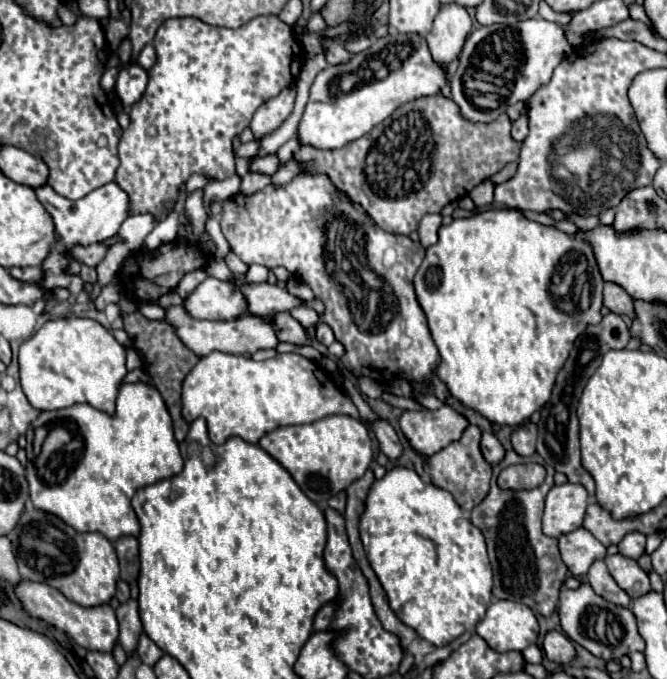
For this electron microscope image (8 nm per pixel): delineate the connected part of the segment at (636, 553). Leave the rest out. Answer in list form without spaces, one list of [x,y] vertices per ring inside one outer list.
[[[627,533],[619,543],[619,553],[631,559],[639,559],[645,553],[645,535]]]

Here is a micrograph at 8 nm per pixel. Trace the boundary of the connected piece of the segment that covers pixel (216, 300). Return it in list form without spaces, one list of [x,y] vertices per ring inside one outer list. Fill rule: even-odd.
[[[207,277],[187,299],[183,299],[187,315],[195,319],[235,319],[245,311],[245,301],[231,281]]]

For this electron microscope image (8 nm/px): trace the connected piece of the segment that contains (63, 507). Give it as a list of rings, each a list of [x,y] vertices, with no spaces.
[[[125,383],[125,385],[121,385],[121,393],[119,393],[119,397],[117,397],[115,415],[103,413],[103,411],[99,411],[99,409],[87,405],[87,403],[79,403],[79,405],[71,405],[69,409],[61,409],[61,419],[71,419],[71,421],[75,421],[75,425],[79,427],[79,433],[77,433],[77,439],[73,439],[73,441],[71,441],[69,445],[65,445],[61,451],[57,451],[55,455],[51,455],[49,463],[47,463],[43,469],[37,469],[37,467],[35,467],[33,457],[31,457],[31,461],[27,463],[27,479],[29,479],[29,489],[31,489],[31,501],[33,501],[33,505],[35,505],[37,509],[41,509],[41,511],[47,511],[47,513],[53,513],[53,515],[61,517],[61,519],[63,519],[67,525],[71,525],[75,531],[99,531],[99,533],[103,533],[109,541],[115,541],[115,539],[121,537],[121,535],[133,535],[133,537],[137,537],[137,535],[139,535],[139,521],[137,521],[137,517],[133,515],[133,509],[131,509],[131,499],[133,499],[135,491],[141,489],[141,487],[145,487],[145,485],[153,485],[155,481],[173,477],[173,475],[177,475],[177,473],[183,469],[183,457],[181,457],[179,445],[177,445],[175,437],[173,437],[173,421],[171,421],[171,415],[169,415],[169,411],[167,411],[165,403],[163,403],[161,393],[159,393],[155,387],[151,387],[149,383]]]

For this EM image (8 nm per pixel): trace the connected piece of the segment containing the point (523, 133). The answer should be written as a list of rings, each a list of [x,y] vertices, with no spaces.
[[[525,111],[521,113],[521,117],[513,123],[513,129],[511,129],[511,137],[521,143],[525,137],[527,137],[527,117],[525,117]]]

